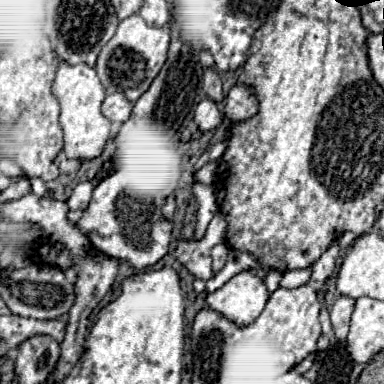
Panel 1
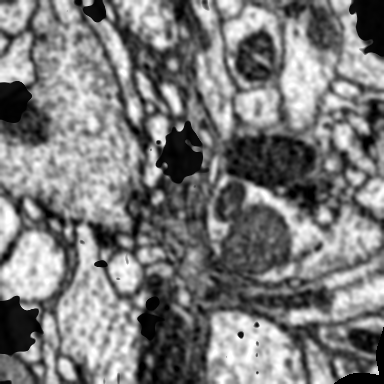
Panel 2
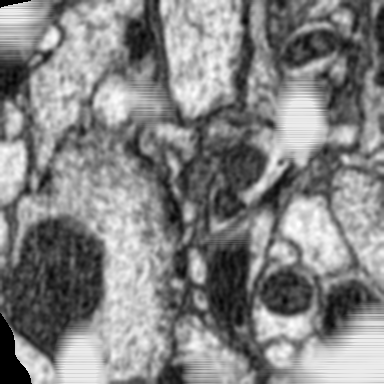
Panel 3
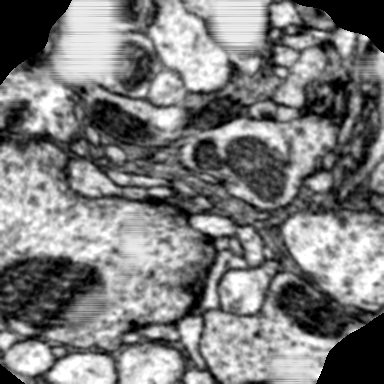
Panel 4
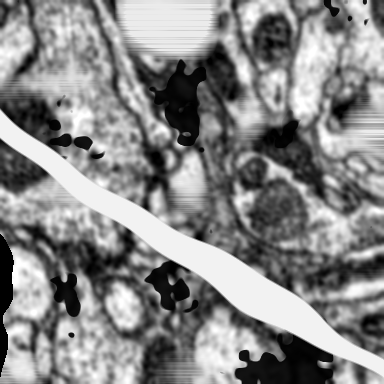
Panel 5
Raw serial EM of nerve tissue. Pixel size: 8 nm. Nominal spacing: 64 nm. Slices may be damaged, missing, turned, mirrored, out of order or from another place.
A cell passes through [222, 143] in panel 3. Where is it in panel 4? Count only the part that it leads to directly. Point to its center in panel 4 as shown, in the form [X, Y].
[260, 165]

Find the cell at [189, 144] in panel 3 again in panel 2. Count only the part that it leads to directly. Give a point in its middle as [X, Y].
[131, 350]

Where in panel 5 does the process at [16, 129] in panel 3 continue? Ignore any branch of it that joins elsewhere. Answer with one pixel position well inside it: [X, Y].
[43, 345]

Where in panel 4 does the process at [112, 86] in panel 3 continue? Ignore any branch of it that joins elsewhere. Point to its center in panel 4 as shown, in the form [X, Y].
[242, 290]

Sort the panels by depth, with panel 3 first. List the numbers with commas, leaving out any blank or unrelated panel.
3, 1, 4, 5, 2

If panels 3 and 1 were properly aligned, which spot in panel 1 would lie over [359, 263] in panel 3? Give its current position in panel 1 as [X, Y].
[51, 76]

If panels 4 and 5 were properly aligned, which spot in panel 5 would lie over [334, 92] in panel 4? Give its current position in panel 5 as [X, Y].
[382, 223]

